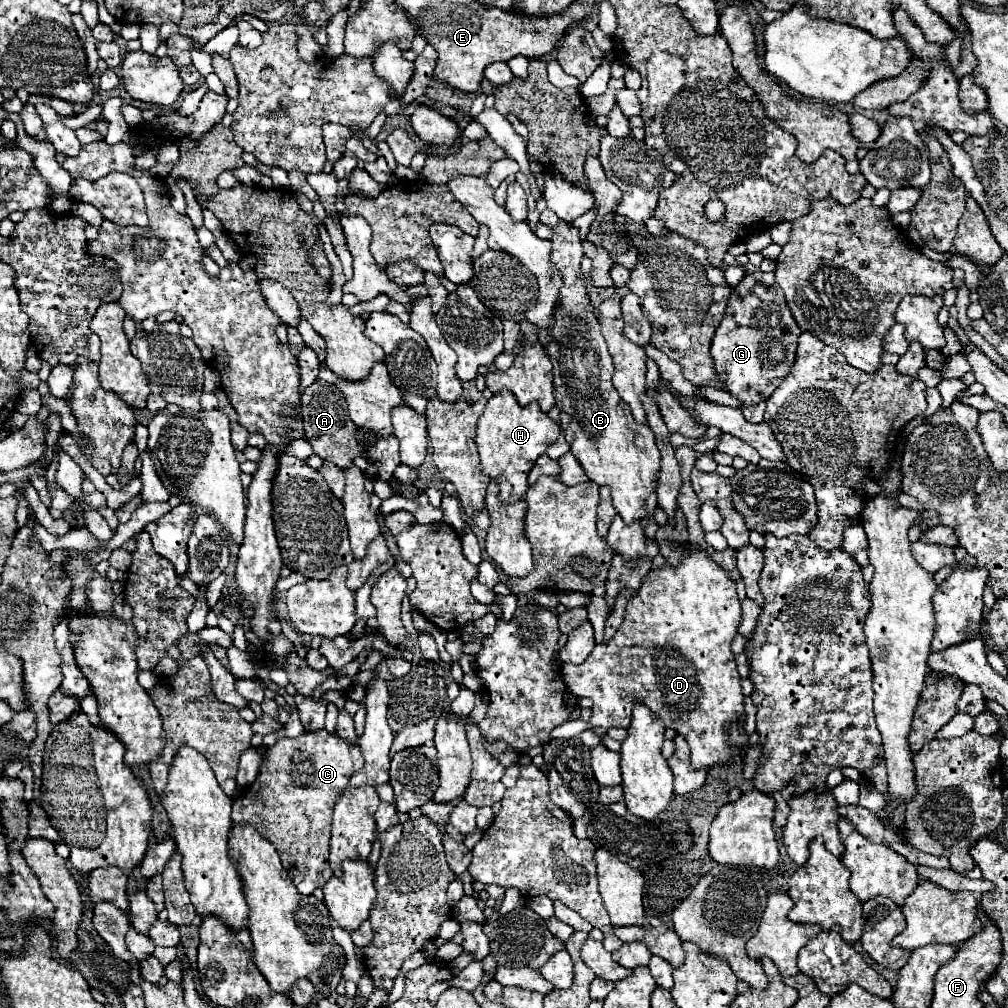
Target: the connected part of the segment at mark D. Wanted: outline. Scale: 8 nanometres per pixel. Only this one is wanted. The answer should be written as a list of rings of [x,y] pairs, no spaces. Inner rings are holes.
[[[688,548],[684,550],[682,554],[682,560],[678,566],[672,566],[672,564],[664,564],[662,568],[656,568],[656,570],[650,570],[644,580],[642,580],[642,586],[636,590],[636,594],[626,602],[626,610],[624,610],[624,622],[622,626],[618,628],[618,632],[614,634],[614,638],[610,640],[610,644],[600,644],[592,650],[592,654],[586,658],[586,662],[574,666],[574,664],[564,664],[562,668],[562,680],[566,684],[566,688],[576,694],[578,698],[586,696],[586,698],[592,698],[594,702],[594,708],[592,708],[592,718],[590,718],[590,728],[596,728],[596,726],[602,726],[602,728],[628,728],[630,726],[630,720],[632,720],[632,706],[636,702],[642,702],[646,704],[658,718],[664,720],[666,728],[674,728],[678,734],[682,734],[688,744],[690,744],[690,750],[692,750],[692,768],[712,768],[712,766],[722,766],[724,762],[730,760],[732,754],[742,754],[742,748],[738,746],[738,742],[746,742],[748,736],[742,732],[742,714],[744,714],[744,696],[742,696],[742,688],[740,688],[740,674],[738,674],[738,668],[736,668],[736,662],[734,662],[734,654],[730,650],[730,644],[734,640],[734,636],[738,634],[738,624],[740,624],[740,600],[736,596],[736,588],[734,588],[734,582],[726,576],[726,572],[704,552],[704,550],[694,550],[690,552]],[[730,724],[734,728],[734,736],[728,736],[724,732],[724,726]]]

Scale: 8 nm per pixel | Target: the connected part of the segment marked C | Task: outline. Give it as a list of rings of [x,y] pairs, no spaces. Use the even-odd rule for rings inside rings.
[[[324,728],[316,734],[280,738],[274,746],[266,748],[256,782],[244,788],[232,806],[232,822],[252,824],[276,846],[300,894],[312,894],[316,888],[324,888],[332,876],[328,866],[332,810],[338,794],[342,794],[350,776],[358,772],[362,764],[364,760],[356,744],[348,744]]]

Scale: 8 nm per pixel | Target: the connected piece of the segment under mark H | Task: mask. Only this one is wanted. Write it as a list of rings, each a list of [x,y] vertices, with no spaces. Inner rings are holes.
[[[502,390],[488,400],[476,424],[476,446],[480,452],[482,470],[490,478],[498,480],[500,500],[510,504],[522,500],[528,490],[526,478],[530,468],[534,466],[536,458],[544,454],[550,444],[556,442],[558,436],[560,424],[548,418],[548,414],[538,408],[538,404],[528,404],[522,408],[510,390]]]

